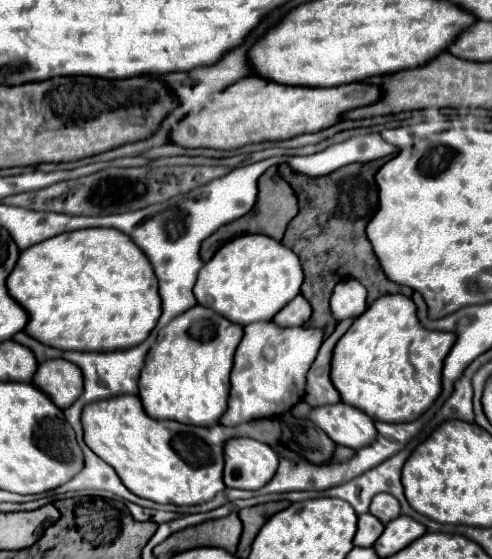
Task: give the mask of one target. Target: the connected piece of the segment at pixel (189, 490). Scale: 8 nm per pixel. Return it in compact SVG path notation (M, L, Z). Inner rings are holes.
M128 394L86 404L80 420L82 420L86 446L116 470L116 474L120 476L120 480L124 482L124 486L130 492L134 492L140 498L158 502L158 504L176 504L176 506L204 504L210 498L214 498L218 492L224 492L224 488L226 488L222 482L222 468L224 468L222 446L224 446L224 442L234 436L254 434L254 422L240 424L236 428L228 428L222 424L202 428L202 426L180 424L174 420L154 420L144 412L140 398L128 396Z

